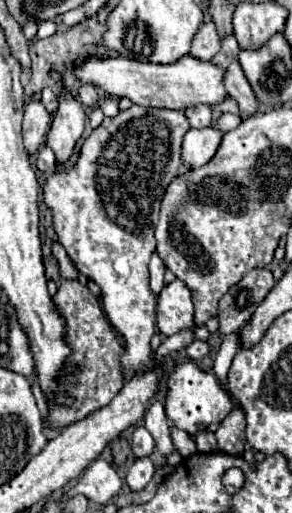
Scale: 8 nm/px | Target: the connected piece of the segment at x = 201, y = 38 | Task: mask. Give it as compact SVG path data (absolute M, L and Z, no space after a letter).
M213 21L203 23L203 27L197 31L191 47L191 55L203 61L211 61L213 55L221 49L221 37L217 33L217 27Z

